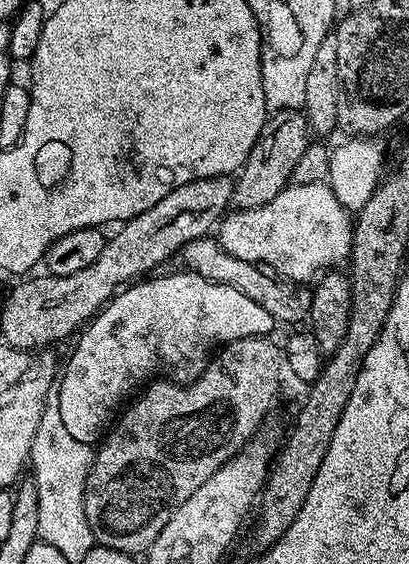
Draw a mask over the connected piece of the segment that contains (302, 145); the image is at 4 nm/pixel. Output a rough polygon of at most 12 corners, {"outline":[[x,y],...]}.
{"outline":[[301,109],[267,117],[233,209],[276,200],[311,141]]}

